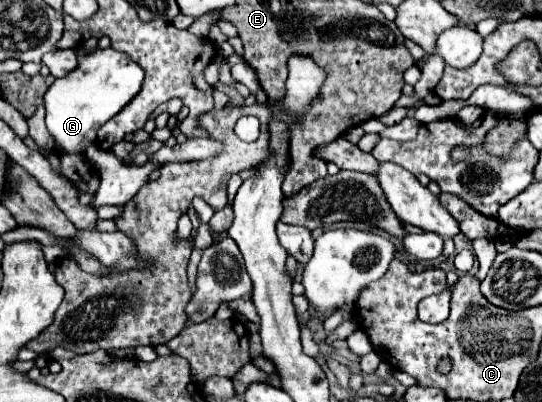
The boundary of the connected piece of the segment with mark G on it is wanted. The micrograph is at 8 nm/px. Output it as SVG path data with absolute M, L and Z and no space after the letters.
M77 49L77 67L55 83L45 93L47 131L69 155L83 155L95 141L97 129L117 115L141 89L143 69L131 61L125 53L115 49L95 49L95 53L83 53Z

